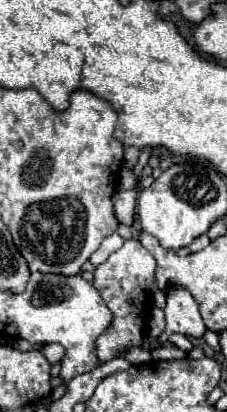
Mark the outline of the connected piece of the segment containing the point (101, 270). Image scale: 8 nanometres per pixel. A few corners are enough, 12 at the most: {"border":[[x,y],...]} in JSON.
{"border":[[129,239],[95,269],[115,315],[97,339],[99,363],[141,347],[153,255]]}

